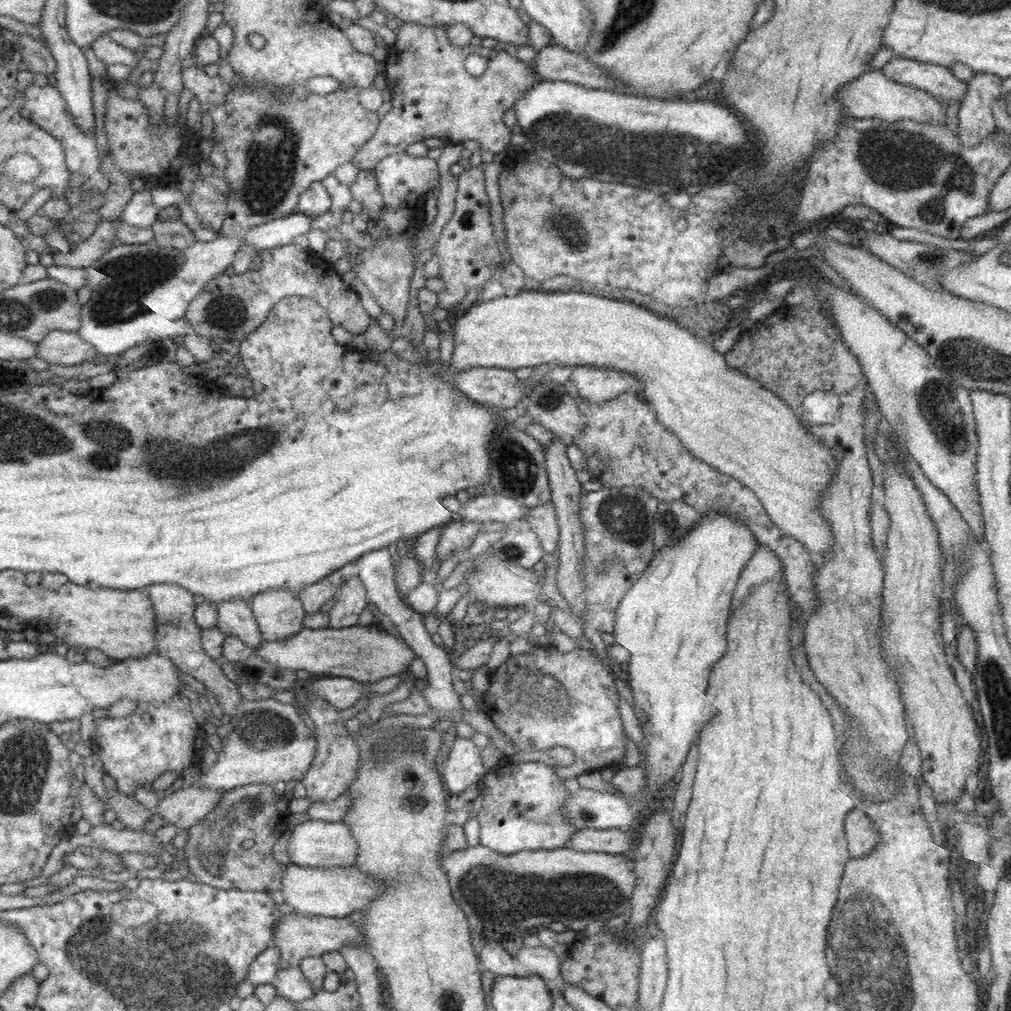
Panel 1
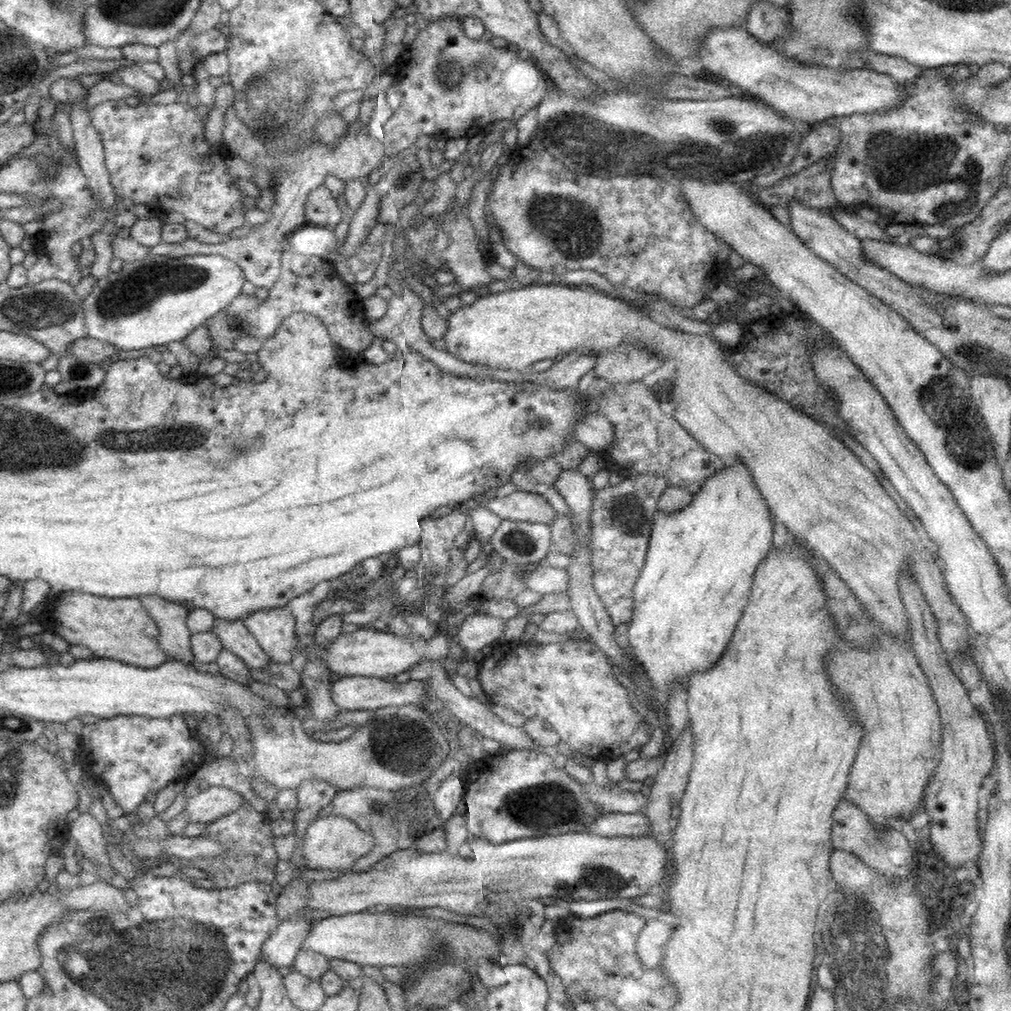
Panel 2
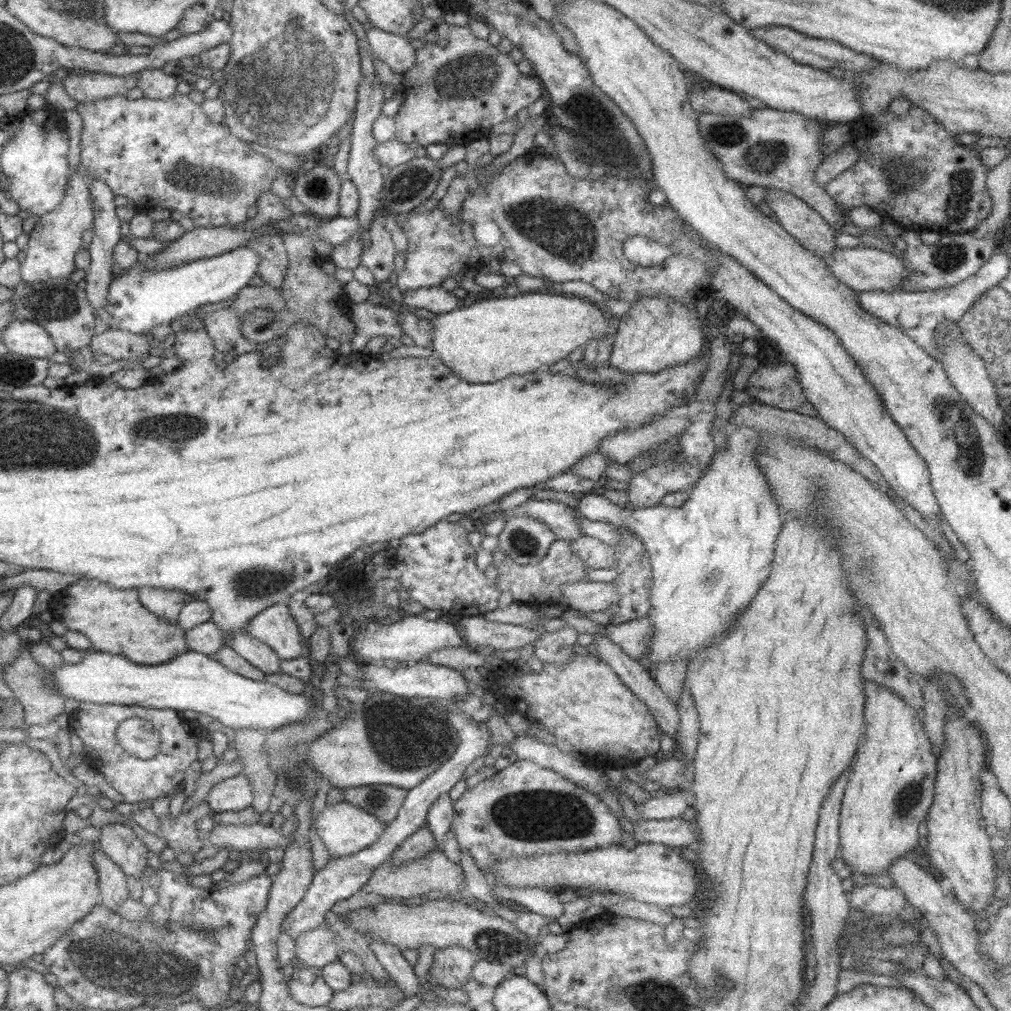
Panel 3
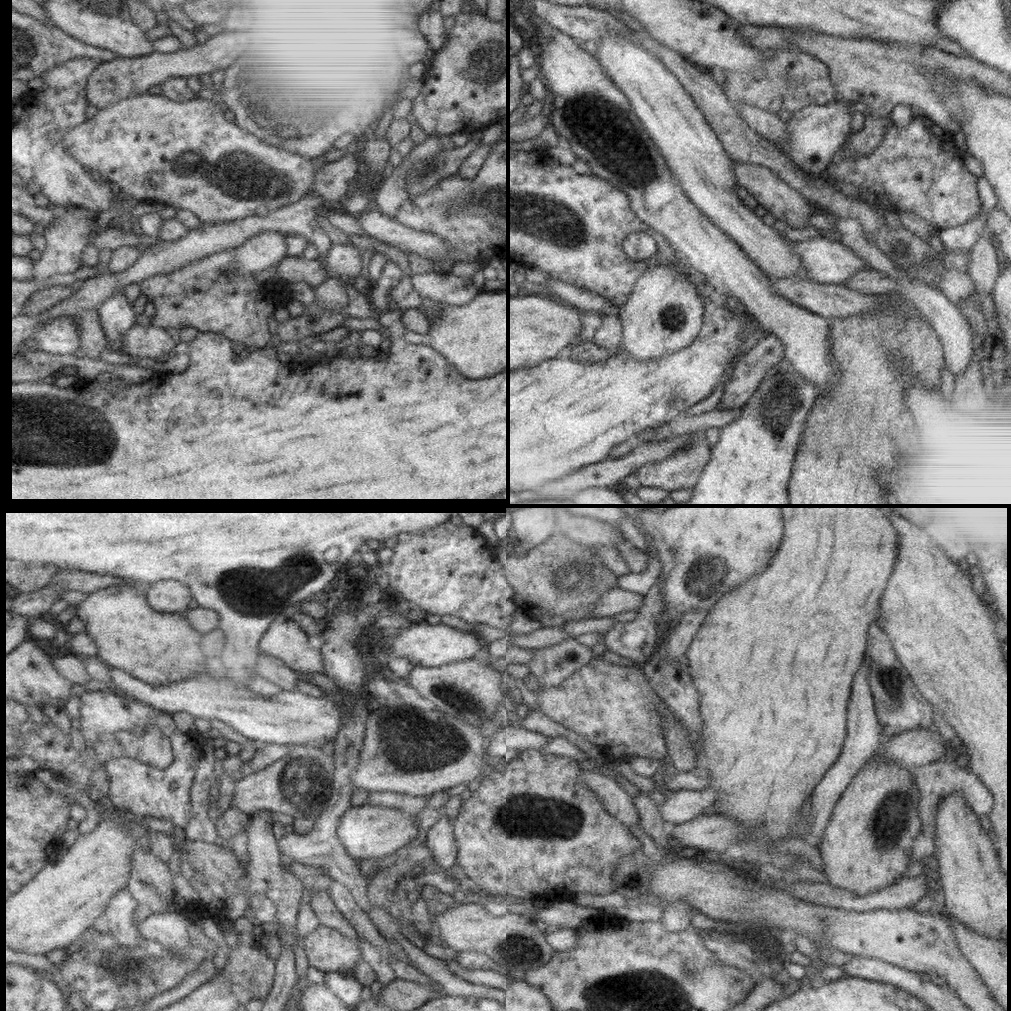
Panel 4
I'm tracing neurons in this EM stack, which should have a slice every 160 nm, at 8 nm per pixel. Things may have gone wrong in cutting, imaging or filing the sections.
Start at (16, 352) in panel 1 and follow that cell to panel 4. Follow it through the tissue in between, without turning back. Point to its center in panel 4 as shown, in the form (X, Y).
(61, 335)

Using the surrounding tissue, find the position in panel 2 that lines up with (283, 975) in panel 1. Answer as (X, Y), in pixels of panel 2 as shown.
(275, 977)

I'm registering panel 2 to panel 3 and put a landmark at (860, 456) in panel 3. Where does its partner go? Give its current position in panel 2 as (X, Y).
(859, 448)

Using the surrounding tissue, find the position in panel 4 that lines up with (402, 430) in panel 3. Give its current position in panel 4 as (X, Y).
(414, 423)

